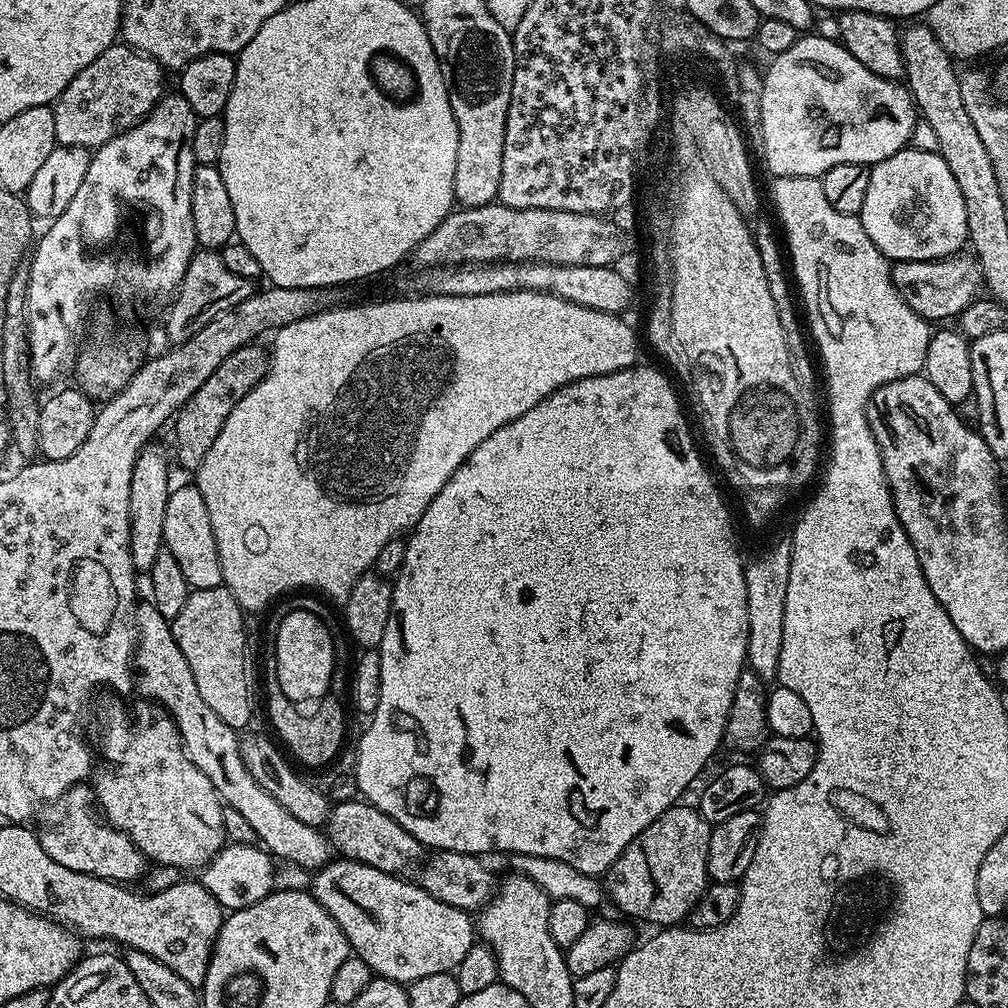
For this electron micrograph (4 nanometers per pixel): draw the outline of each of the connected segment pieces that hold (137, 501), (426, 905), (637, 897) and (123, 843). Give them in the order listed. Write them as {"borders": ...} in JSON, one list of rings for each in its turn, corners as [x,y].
{"borders":[[[[149,442],[141,449],[134,462],[134,474],[130,482],[130,558],[140,574],[146,574],[152,569],[154,558],[158,558],[160,549],[164,547],[162,525],[166,522],[166,502],[170,491],[170,452],[156,443]]],[[[336,858],[324,865],[311,877],[310,891],[316,899],[338,922],[342,934],[346,934],[348,947],[379,979],[392,980],[395,984],[405,986],[418,978],[427,978],[430,974],[452,972],[466,958],[466,950],[474,943],[474,920],[469,913],[458,910],[454,906],[446,906],[446,902],[438,902],[438,898],[430,898],[419,883],[412,884],[408,878],[382,870],[374,870],[374,866],[366,866],[357,860]]],[[[680,807],[667,808],[654,822],[650,822],[650,826],[646,826],[646,830],[642,830],[642,834],[638,834],[638,838],[634,838],[630,846],[626,846],[626,850],[622,850],[622,854],[608,868],[607,899],[609,896],[626,915],[633,916],[628,917],[633,921],[645,920],[648,924],[656,924],[652,926],[679,925],[687,921],[688,915],[692,913],[710,883],[708,851],[713,825],[705,822],[695,807]]],[[[87,783],[69,788],[68,793],[62,797],[63,804],[60,820],[54,821],[45,832],[39,833],[42,850],[46,850],[46,854],[50,854],[54,862],[58,862],[58,866],[66,866],[66,870],[78,870],[78,874],[90,874],[113,882],[132,882],[128,880],[136,880],[140,875],[141,879],[145,875],[145,856],[126,834],[101,819],[94,803],[93,789]]]]}

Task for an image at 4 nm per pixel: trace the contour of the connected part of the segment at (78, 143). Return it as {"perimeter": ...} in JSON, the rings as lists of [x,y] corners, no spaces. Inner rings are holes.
{"perimeter":[[[124,42],[110,45],[73,78],[54,102],[57,145],[95,150],[110,142],[110,138],[121,136],[126,129],[147,118],[165,96],[164,76],[165,69],[153,56],[146,56]]]}

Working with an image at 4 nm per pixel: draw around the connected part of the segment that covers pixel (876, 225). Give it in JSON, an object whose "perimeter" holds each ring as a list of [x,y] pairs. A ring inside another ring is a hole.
{"perimeter":[[[905,146],[898,154],[890,154],[890,158],[871,165],[866,202],[862,202],[858,215],[866,234],[870,234],[870,242],[874,242],[874,246],[878,246],[878,250],[889,261],[944,260],[957,255],[963,249],[960,247],[968,244],[966,202],[962,202],[958,182],[954,174],[950,174],[950,166],[946,166],[939,152],[912,147]]]}

